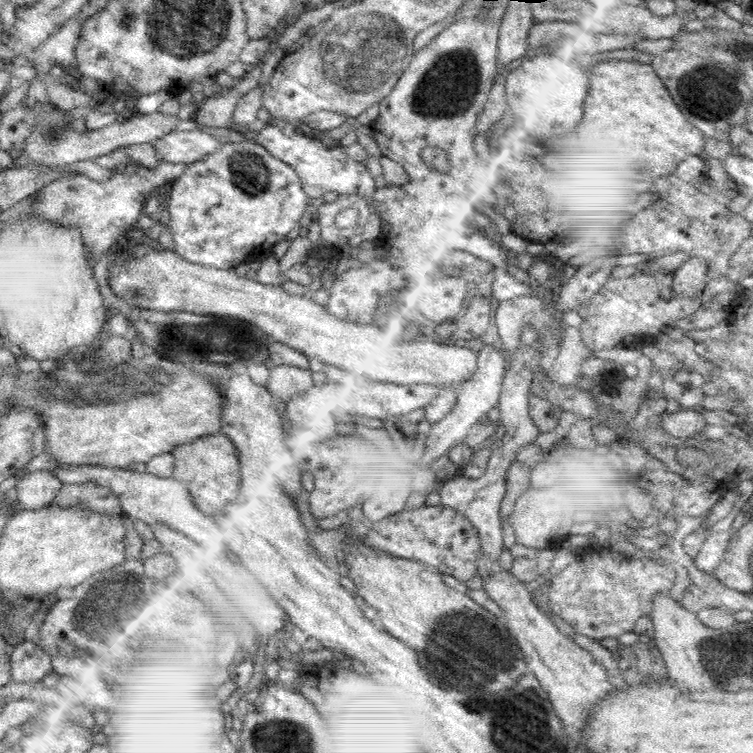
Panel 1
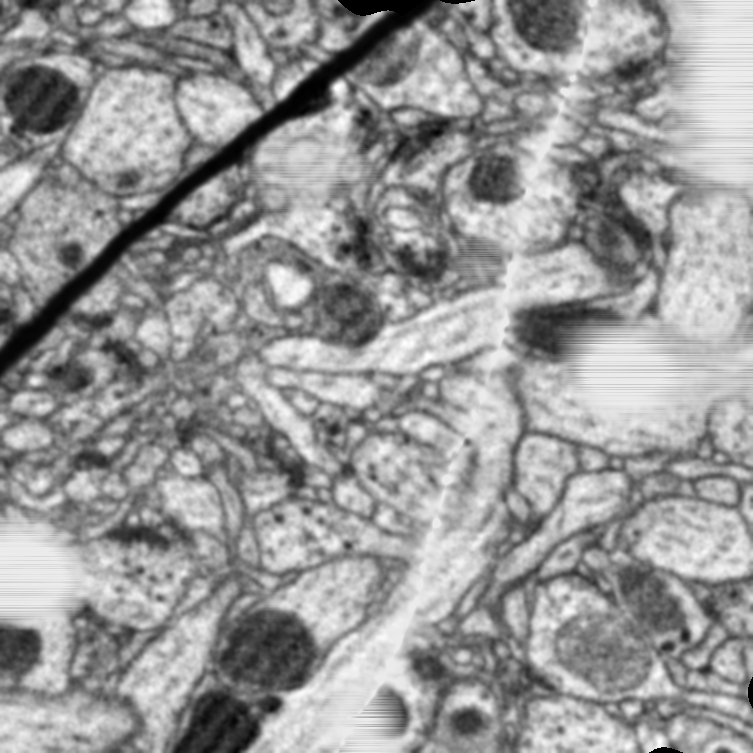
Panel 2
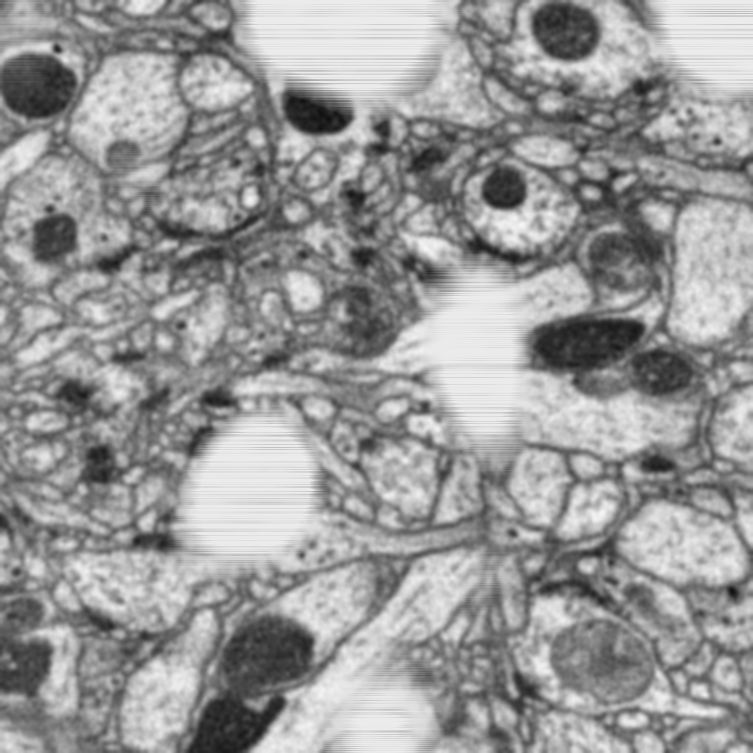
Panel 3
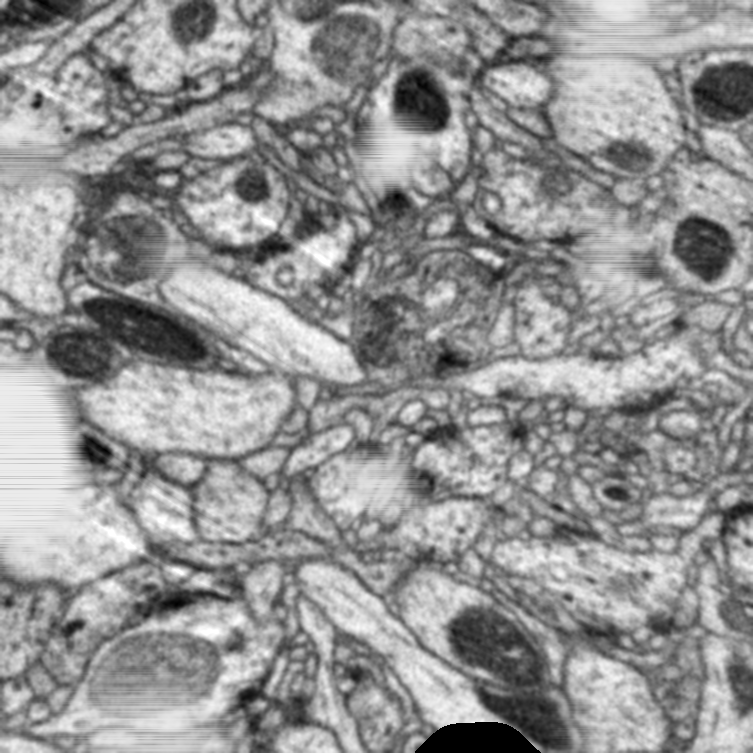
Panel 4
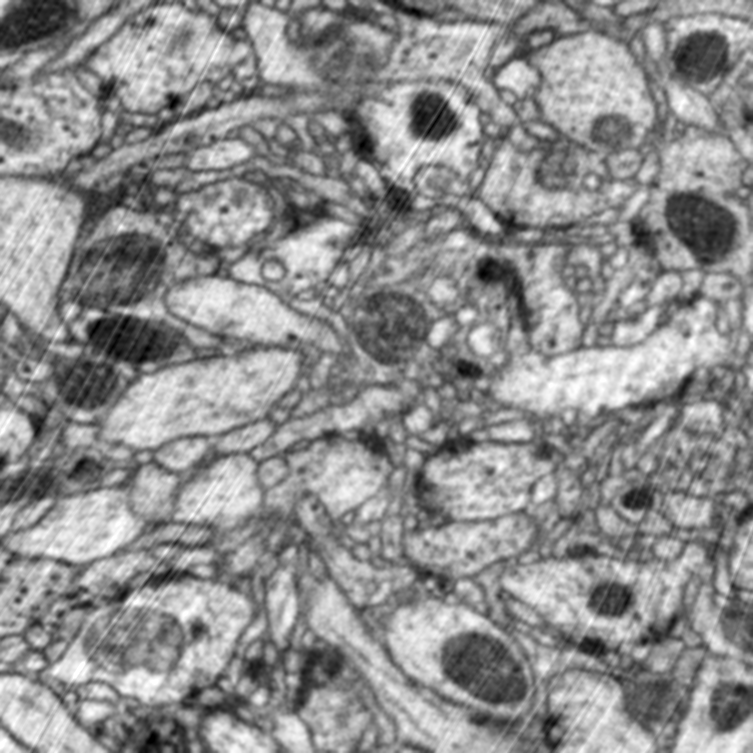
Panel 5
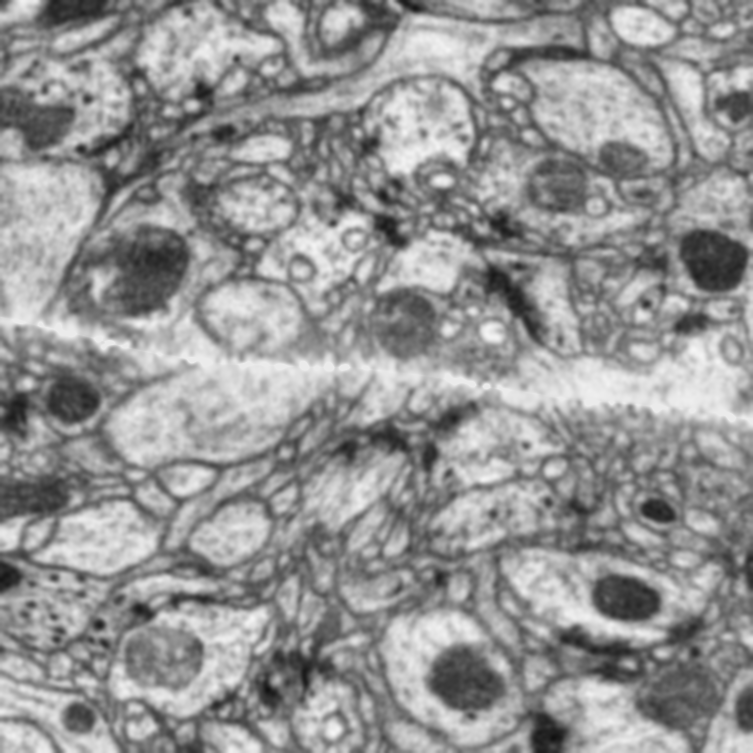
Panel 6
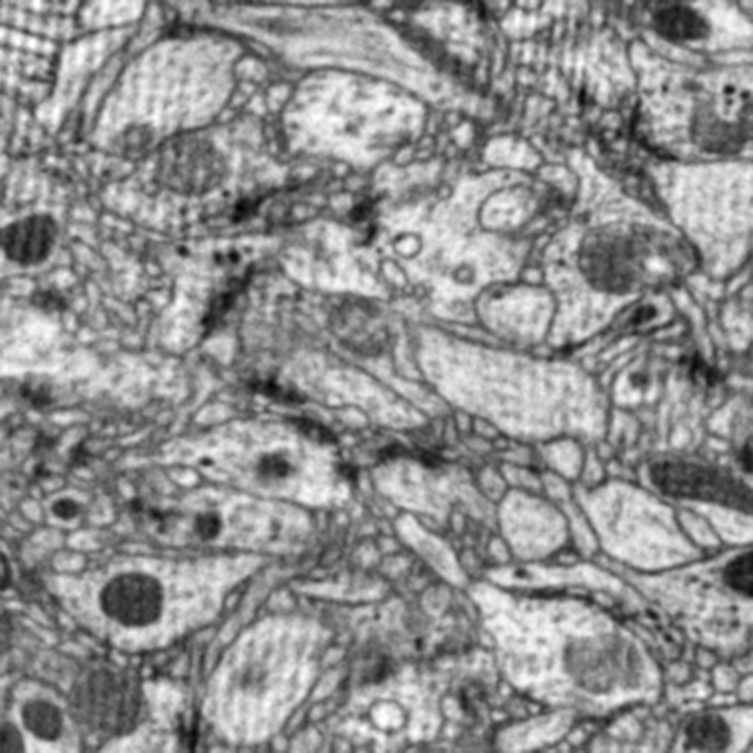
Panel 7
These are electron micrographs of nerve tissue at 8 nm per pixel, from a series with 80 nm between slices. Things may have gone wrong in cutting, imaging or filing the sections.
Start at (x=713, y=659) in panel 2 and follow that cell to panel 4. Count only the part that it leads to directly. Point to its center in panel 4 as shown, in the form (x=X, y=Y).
(x=17, y=693)

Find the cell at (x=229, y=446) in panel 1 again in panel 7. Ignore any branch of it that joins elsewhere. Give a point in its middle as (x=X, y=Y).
(x=534, y=529)

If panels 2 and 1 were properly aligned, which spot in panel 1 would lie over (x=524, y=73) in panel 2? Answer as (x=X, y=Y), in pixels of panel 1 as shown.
(x=217, y=77)

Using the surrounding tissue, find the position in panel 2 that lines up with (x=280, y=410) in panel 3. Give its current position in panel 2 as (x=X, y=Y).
(x=267, y=404)

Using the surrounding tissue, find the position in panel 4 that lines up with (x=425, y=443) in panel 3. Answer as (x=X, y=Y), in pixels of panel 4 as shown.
(x=332, y=456)

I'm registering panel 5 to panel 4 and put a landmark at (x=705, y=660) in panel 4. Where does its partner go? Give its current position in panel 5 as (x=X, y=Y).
(x=690, y=670)

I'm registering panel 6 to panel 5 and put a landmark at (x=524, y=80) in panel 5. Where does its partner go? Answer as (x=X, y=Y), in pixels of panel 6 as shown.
(x=526, y=89)

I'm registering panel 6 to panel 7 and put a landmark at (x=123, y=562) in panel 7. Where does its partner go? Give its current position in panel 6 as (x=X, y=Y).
(x=625, y=561)

